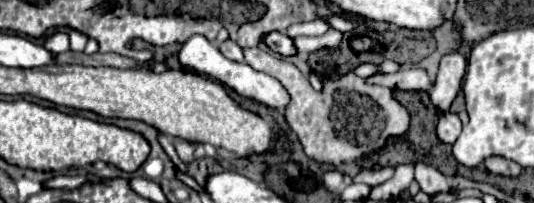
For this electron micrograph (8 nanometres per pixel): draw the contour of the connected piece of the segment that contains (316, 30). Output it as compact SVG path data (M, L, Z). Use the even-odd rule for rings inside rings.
M310 20L310 22L300 22L300 24L292 24L286 28L286 34L290 38L296 36L322 36L328 30L328 24L324 20Z

